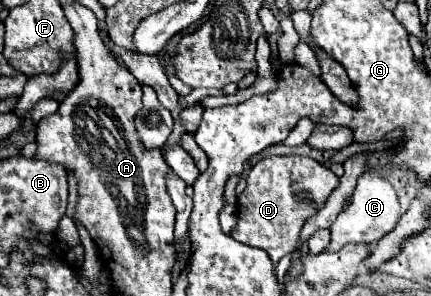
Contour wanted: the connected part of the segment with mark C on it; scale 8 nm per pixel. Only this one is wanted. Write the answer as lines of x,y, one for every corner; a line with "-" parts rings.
366,170
358,178
356,192
352,194
352,204
344,212
340,212
336,222
332,224
332,242
328,246
328,252
336,252
346,244
376,242
382,236
386,236
390,230
394,230
398,218
400,218
400,204
398,204
396,190
378,172

